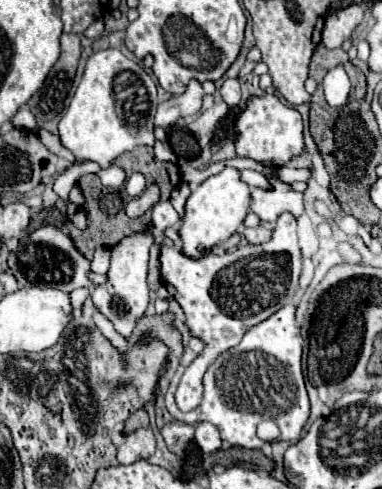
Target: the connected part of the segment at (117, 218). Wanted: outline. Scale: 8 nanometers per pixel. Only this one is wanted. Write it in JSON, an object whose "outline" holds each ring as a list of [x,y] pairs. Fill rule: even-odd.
{"outline":[[[84,174],[80,180],[78,180],[78,186],[82,188],[82,194],[84,194],[84,212],[88,216],[88,228],[84,230],[78,230],[78,228],[70,228],[70,238],[74,242],[74,246],[78,248],[80,254],[84,254],[88,260],[92,260],[92,254],[94,254],[94,248],[96,246],[108,246],[112,248],[114,244],[118,244],[124,236],[130,236],[134,232],[144,232],[146,228],[150,230],[150,220],[148,220],[148,214],[144,214],[142,218],[136,218],[136,220],[130,220],[124,212],[126,204],[128,204],[128,194],[124,192],[124,188],[104,188],[100,184],[100,178],[96,174]]]}

